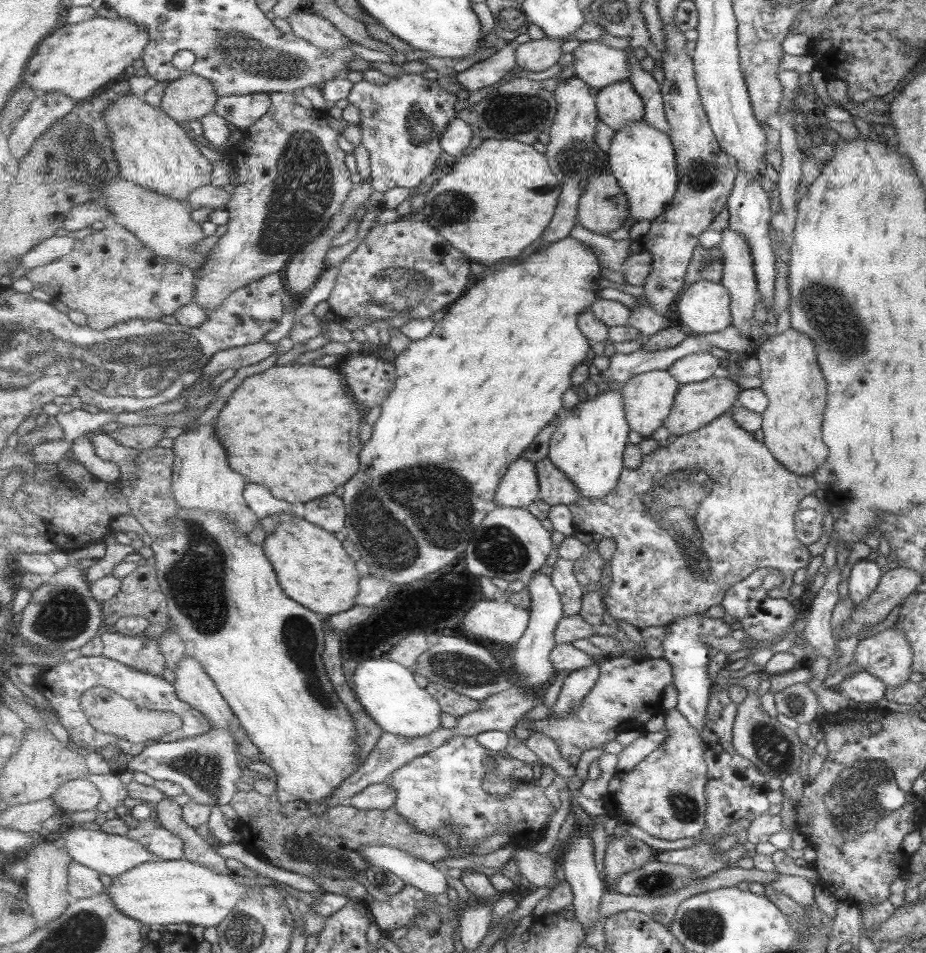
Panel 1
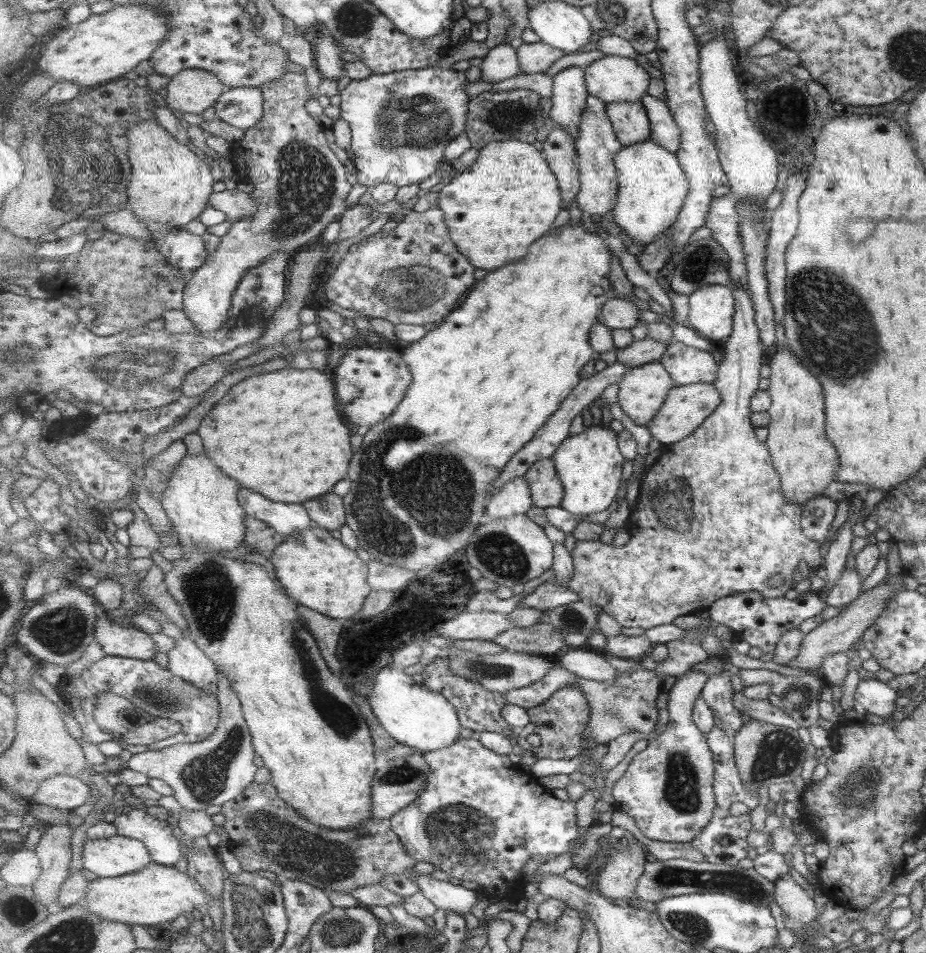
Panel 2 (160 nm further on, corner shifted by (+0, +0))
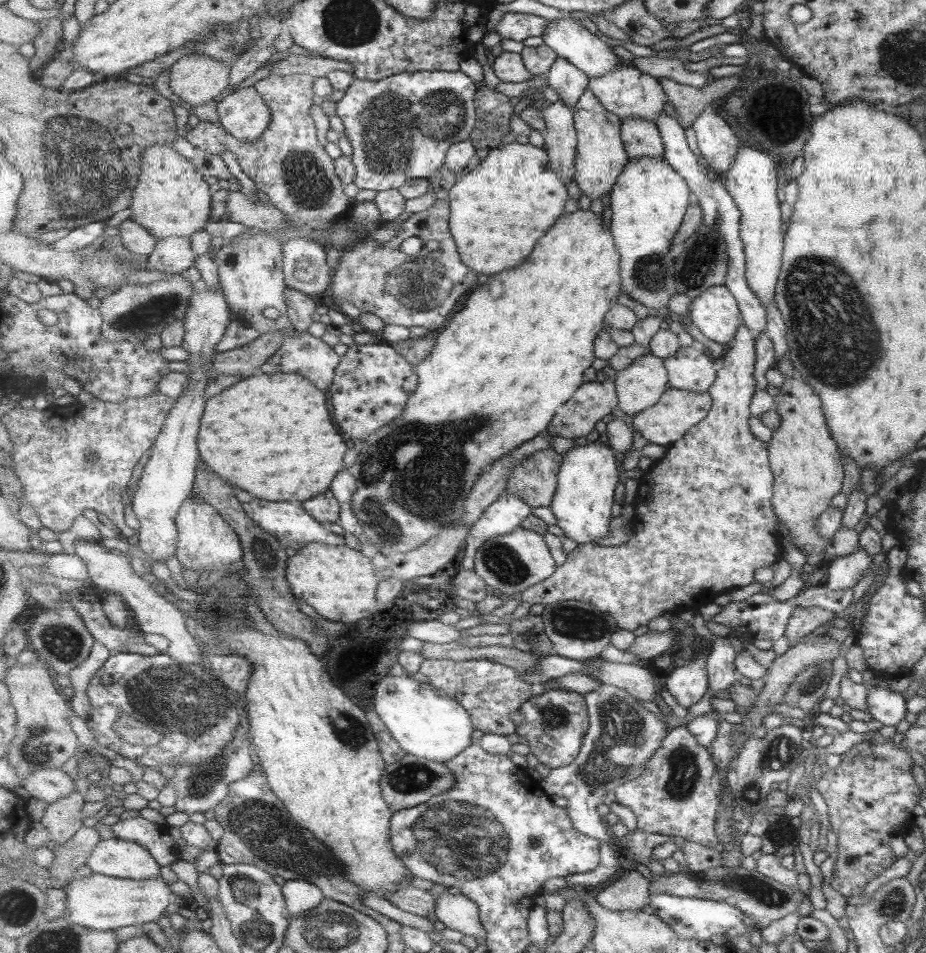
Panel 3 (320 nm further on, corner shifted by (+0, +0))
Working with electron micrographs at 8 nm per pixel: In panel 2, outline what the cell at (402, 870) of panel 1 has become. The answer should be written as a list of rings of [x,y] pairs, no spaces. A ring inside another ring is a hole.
[[[430,874],[409,877],[419,883],[422,893],[439,910],[444,910],[446,914],[454,912],[464,917],[471,913],[474,906],[478,905],[479,891],[467,889],[460,884],[451,884],[449,881],[439,881],[433,879]]]

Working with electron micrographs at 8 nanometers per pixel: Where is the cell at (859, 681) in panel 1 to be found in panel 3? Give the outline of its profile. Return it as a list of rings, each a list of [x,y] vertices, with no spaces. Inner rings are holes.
[[[885,685],[868,686],[866,700],[868,713],[873,720],[881,722],[882,726],[895,727],[905,718],[905,698],[901,693],[889,691]]]

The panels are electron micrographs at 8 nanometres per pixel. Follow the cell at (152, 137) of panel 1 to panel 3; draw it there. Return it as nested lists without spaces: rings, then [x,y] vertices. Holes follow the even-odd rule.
[[[150,146],[143,152],[140,184],[133,193],[130,210],[133,222],[144,226],[159,241],[172,236],[192,237],[205,229],[212,218],[212,196],[209,182],[200,169],[172,146]]]

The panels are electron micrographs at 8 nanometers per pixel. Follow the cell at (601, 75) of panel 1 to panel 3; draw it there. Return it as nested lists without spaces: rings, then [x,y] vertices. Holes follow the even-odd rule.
[[[636,66],[615,68],[611,75],[597,77],[590,80],[589,89],[604,104],[611,113],[617,114],[621,121],[629,119],[644,119],[657,122],[661,115],[665,115],[665,106],[670,102],[661,81],[648,73],[643,73]]]

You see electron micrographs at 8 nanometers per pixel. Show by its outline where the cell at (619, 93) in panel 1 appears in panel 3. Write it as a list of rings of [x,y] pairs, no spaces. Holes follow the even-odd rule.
[[[644,119],[623,121],[622,136],[630,160],[644,156],[665,157],[665,143],[656,122]]]

